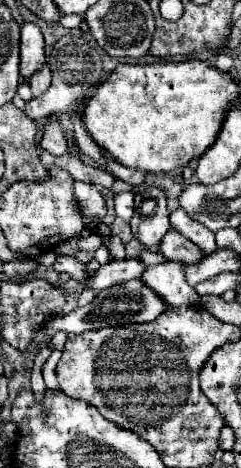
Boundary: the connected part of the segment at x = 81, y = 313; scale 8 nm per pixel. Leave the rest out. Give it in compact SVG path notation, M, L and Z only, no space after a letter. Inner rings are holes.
M132 279L128 283L114 285L110 289L100 291L90 305L78 307L70 315L53 317L39 331L50 335L60 330L66 333L86 333L86 331L94 331L94 329L118 327L118 325L128 325L128 323L150 323L162 311L166 311L166 307L168 305L154 291L148 291L148 287L144 287L144 283L140 279Z

